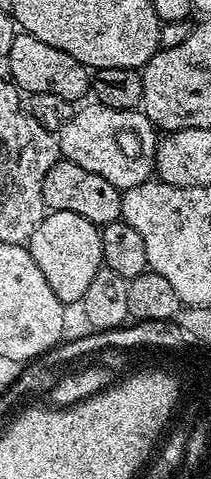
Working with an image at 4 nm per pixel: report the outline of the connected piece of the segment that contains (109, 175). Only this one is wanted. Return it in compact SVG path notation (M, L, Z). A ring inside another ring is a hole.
M91 102L88 108L80 107L73 112L58 129L57 139L62 159L85 170L93 170L93 174L101 174L105 182L113 182L113 186L120 190L141 186L152 179L155 172L157 129L141 110L113 110Z

